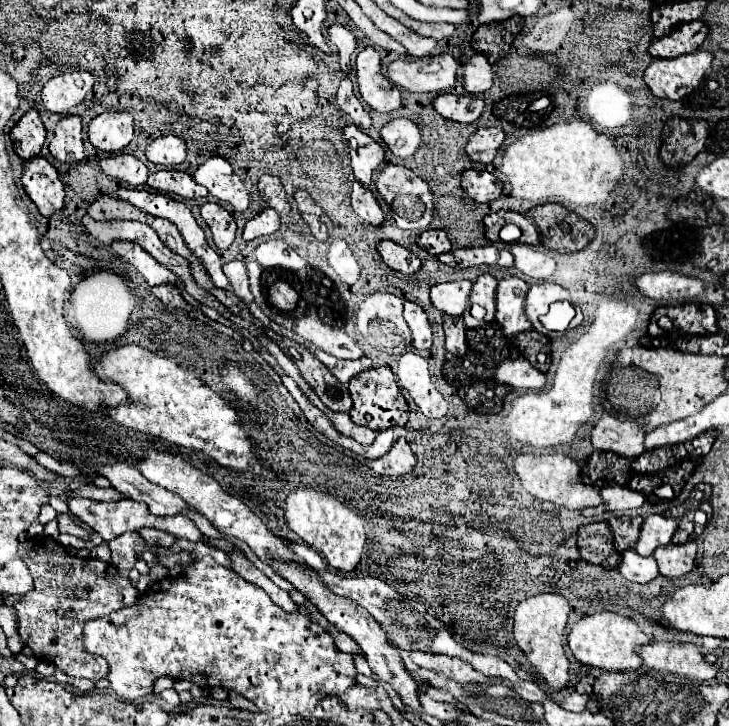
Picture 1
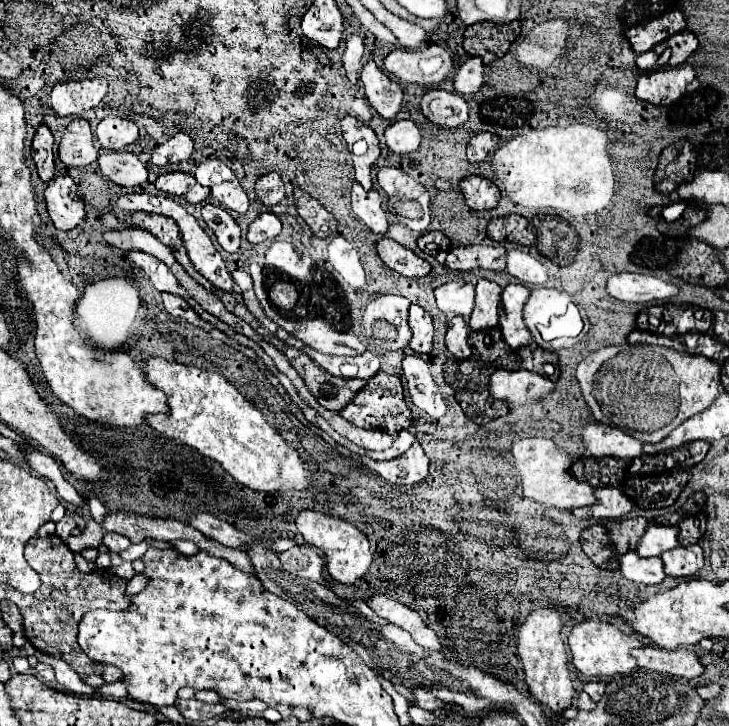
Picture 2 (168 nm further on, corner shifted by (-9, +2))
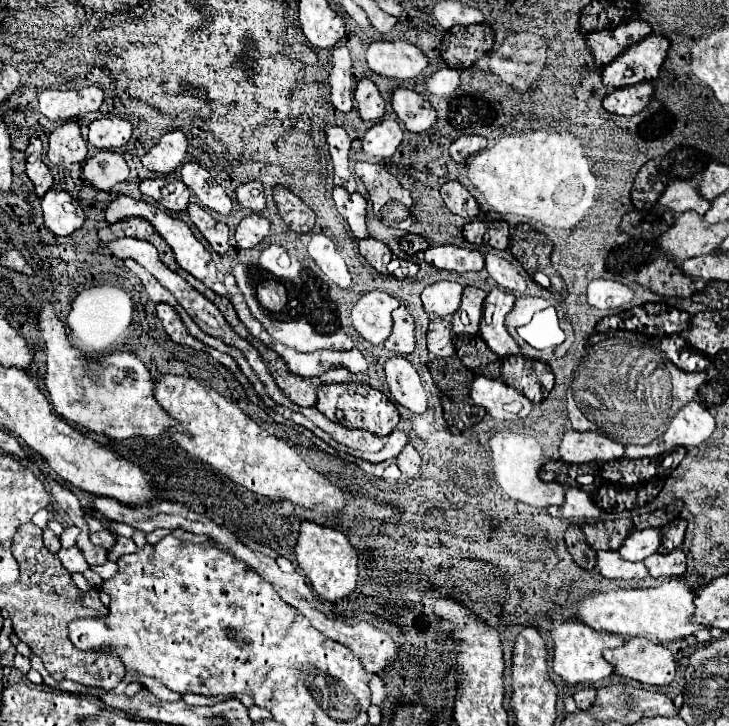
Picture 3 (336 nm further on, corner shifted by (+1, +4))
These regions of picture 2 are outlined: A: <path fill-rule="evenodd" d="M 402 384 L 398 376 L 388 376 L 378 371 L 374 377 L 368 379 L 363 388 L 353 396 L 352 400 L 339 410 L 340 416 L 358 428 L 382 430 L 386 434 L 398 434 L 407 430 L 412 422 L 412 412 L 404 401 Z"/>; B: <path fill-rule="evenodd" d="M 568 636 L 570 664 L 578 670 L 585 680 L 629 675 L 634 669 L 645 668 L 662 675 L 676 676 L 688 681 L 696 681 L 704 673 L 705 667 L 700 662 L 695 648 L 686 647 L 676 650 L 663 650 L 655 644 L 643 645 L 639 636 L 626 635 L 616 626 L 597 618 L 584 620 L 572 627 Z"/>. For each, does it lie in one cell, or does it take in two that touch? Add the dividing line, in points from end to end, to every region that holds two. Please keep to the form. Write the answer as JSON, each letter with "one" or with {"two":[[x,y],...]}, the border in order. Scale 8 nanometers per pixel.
{"A":"one","B":{"two":[[642,645],[630,653],[635,659],[637,666]]}}

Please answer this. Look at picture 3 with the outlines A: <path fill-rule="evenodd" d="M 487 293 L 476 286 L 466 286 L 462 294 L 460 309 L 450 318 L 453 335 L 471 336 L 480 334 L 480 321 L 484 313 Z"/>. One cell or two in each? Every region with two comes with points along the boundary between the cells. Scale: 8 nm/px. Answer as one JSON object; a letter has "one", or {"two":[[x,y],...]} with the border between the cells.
{"A":"one"}

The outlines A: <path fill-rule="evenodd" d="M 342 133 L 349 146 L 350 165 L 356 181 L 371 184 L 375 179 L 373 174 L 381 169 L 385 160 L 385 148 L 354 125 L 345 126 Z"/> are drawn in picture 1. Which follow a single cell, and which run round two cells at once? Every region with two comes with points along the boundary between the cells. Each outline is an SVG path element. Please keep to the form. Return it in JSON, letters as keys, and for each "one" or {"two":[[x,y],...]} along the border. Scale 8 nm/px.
{"A":"one"}

